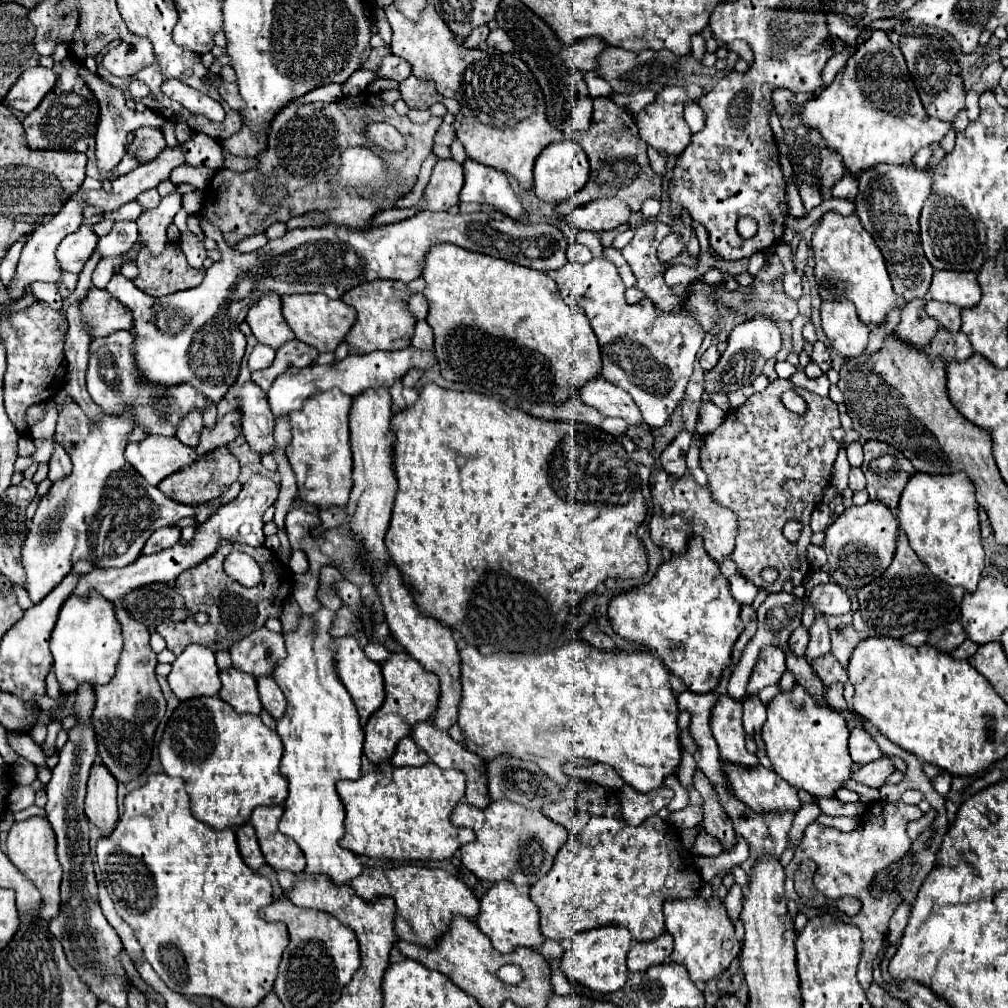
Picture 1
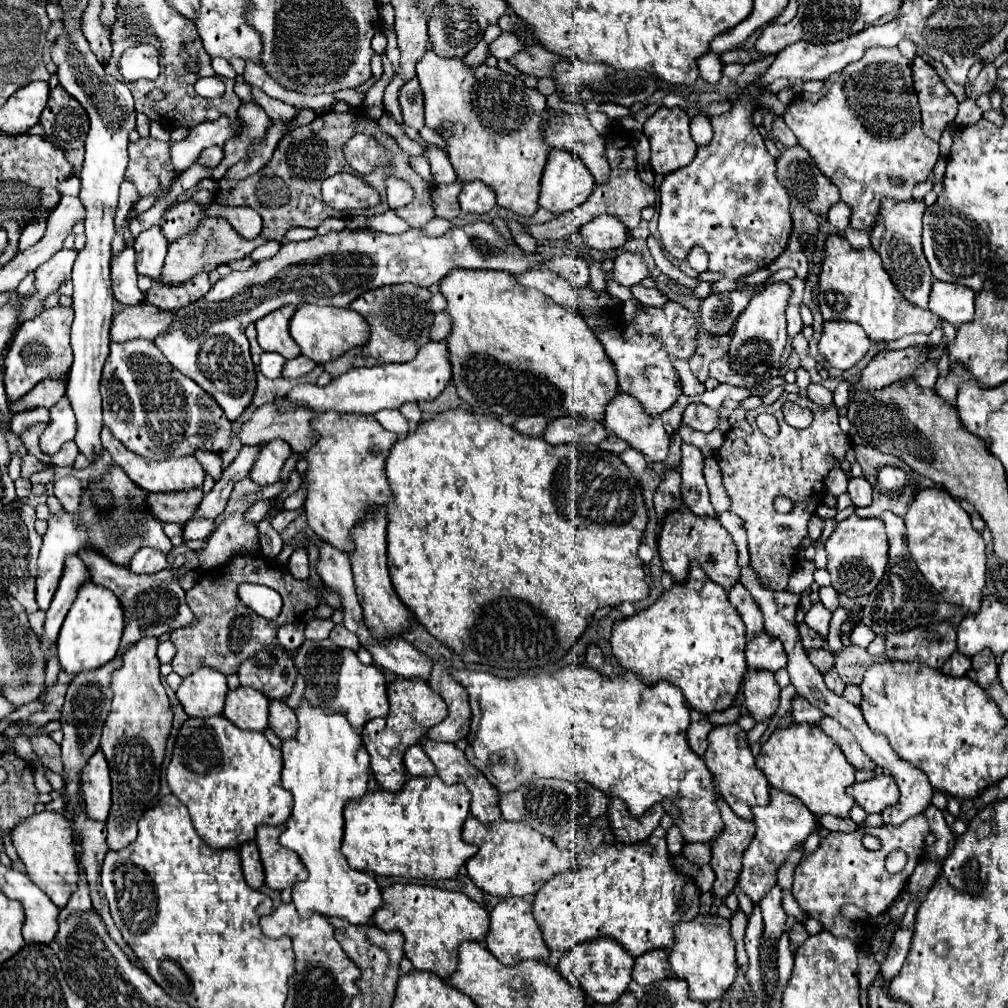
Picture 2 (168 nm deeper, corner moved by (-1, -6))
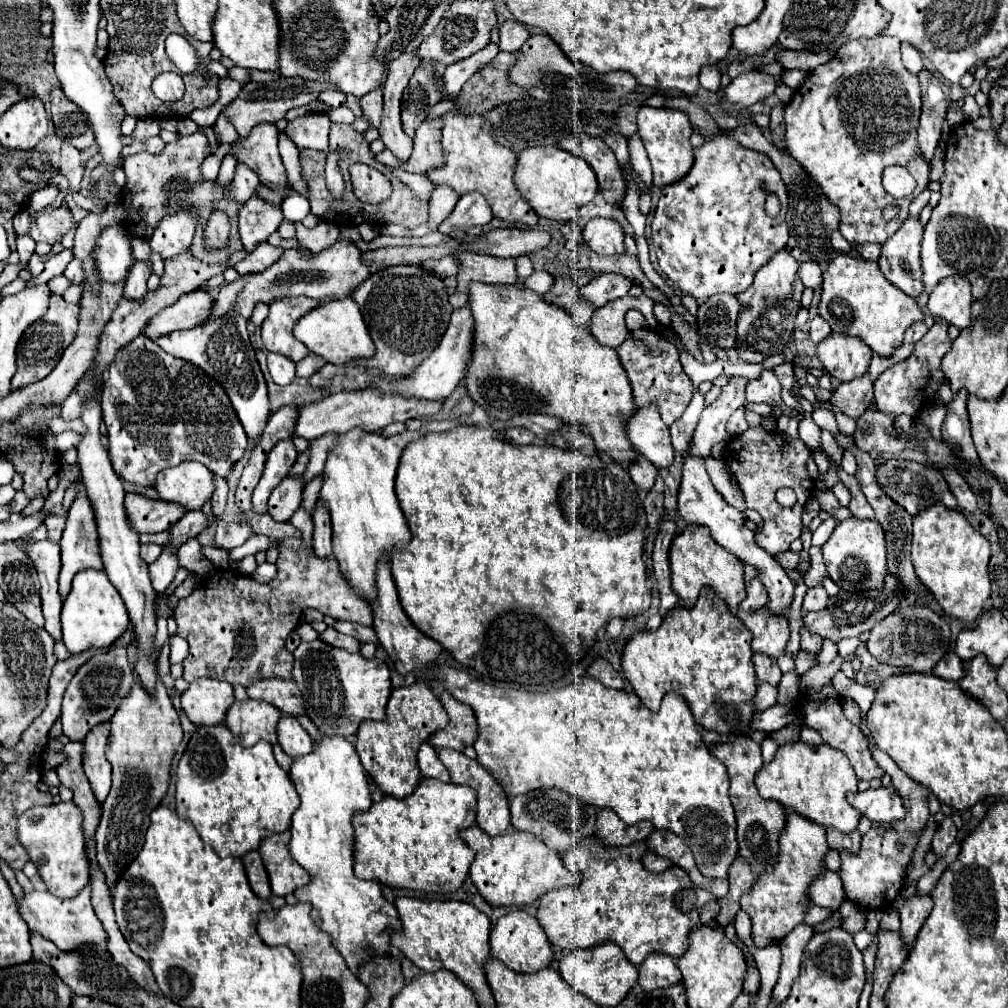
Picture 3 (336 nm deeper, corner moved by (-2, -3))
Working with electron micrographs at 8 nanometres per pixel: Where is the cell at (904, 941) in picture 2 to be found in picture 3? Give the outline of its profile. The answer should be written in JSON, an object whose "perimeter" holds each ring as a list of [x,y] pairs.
{"perimeter":[[[900,897],[896,899],[894,907],[900,911],[900,939],[908,945],[908,949],[914,945],[914,939],[924,923],[924,919],[928,917],[930,909],[932,909],[932,899],[930,897],[910,897],[906,901],[902,901]]]}

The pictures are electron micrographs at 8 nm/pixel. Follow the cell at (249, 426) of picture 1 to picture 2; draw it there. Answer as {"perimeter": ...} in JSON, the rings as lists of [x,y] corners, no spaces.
{"perimeter":[[[271,440],[263,444],[257,462],[251,470],[251,480],[261,488],[277,482],[281,468],[289,456],[291,456],[291,446],[287,446],[287,442],[283,440]]]}

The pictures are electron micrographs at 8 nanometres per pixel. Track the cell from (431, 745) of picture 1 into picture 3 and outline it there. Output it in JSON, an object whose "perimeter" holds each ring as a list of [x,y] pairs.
{"perimeter":[[[438,749],[438,759],[444,763],[444,767],[450,773],[452,783],[458,785],[468,785],[472,789],[476,789],[478,793],[478,813],[476,813],[476,825],[482,827],[488,835],[500,835],[506,833],[506,829],[510,827],[510,811],[508,811],[508,799],[502,791],[502,787],[496,783],[496,779],[484,771],[484,767],[480,767],[474,759],[468,759],[462,751],[454,751],[454,749]]]}

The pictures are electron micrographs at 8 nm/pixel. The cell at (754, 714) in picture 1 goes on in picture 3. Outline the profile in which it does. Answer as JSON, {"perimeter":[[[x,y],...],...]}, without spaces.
{"perimeter":[[[754,655],[752,661],[756,667],[756,681],[758,683],[770,683],[770,685],[778,687],[782,673],[776,665],[776,659],[764,659],[764,655]]]}

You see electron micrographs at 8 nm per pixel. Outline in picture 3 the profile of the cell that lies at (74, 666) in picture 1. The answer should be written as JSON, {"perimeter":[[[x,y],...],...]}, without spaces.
{"perimeter":[[[82,571],[72,583],[72,591],[62,607],[62,641],[70,655],[88,649],[108,649],[128,629],[130,619],[124,601],[112,587],[106,571]]]}

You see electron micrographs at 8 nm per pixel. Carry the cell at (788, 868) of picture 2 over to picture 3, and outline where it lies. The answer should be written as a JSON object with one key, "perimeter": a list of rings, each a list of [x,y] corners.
{"perimeter":[[[808,903],[806,905],[806,917],[804,917],[804,923],[806,925],[810,925],[810,927],[814,927],[816,923],[820,923],[820,921],[824,921],[828,915],[830,915],[830,911],[828,909],[822,909],[822,907],[816,907],[814,903]]]}

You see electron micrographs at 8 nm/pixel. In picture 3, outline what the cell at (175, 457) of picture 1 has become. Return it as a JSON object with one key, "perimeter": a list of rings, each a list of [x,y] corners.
{"perimeter":[[[184,461],[180,465],[176,465],[176,467],[162,469],[156,475],[154,489],[158,491],[160,499],[164,499],[164,501],[176,501],[176,503],[184,505],[186,509],[200,509],[212,497],[212,493],[214,493],[212,471],[208,471],[208,467],[204,467],[198,461]]]}

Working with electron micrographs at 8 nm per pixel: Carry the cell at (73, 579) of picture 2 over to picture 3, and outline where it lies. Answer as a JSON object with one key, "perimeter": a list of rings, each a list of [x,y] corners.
{"perimeter":[[[84,487],[80,491],[80,499],[74,499],[68,511],[60,547],[60,597],[66,599],[76,573],[84,569],[102,569],[100,547],[96,543],[96,523],[92,523],[92,507],[88,507],[88,499],[84,499]]]}

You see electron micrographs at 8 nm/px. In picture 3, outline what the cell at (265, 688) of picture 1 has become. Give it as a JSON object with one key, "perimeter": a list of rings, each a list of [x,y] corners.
{"perimeter":[[[282,713],[278,721],[278,743],[290,757],[306,755],[308,751],[312,751],[312,739],[306,729],[298,723],[296,717],[286,713]]]}

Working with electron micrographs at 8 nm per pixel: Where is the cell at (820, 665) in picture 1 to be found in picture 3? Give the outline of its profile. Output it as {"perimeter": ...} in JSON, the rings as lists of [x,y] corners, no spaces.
{"perimeter":[[[802,631],[800,633],[800,639],[802,639],[802,649],[806,653],[812,653],[812,655],[818,655],[820,649],[822,649],[822,639],[818,635],[812,635],[808,631]]]}

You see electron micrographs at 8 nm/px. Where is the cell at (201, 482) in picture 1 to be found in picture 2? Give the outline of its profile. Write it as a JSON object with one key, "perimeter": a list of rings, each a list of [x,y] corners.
{"perimeter":[[[187,490],[187,492],[171,492],[171,494],[149,494],[147,506],[151,506],[151,514],[159,518],[159,522],[175,522],[185,524],[195,514],[199,502],[203,498],[203,490]]]}

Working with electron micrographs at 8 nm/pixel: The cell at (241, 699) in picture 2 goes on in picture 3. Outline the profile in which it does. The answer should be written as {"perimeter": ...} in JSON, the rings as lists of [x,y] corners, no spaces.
{"perimeter":[[[246,699],[234,701],[226,713],[226,727],[236,733],[240,743],[254,745],[260,739],[268,743],[276,743],[276,723],[280,719],[280,711],[266,701]]]}

